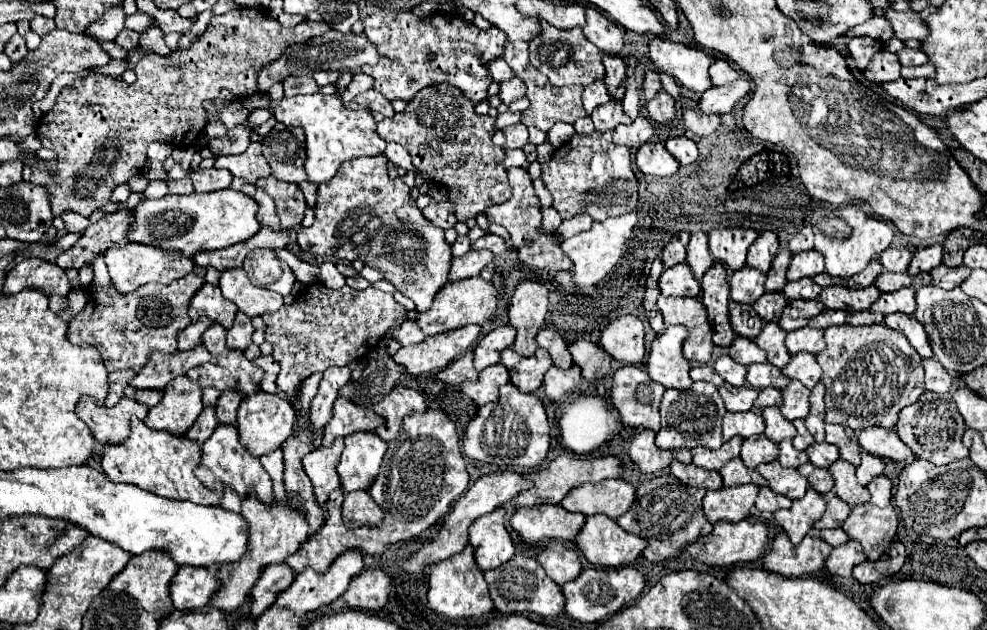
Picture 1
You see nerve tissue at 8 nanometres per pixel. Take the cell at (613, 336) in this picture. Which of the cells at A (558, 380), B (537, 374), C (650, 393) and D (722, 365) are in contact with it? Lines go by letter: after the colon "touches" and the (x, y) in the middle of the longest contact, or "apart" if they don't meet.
A: apart
B: apart
C: touches (630, 364)
D: apart

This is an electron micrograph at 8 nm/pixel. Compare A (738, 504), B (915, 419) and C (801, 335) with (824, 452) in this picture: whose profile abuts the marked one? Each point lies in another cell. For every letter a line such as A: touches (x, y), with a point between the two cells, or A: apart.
A: apart
B: apart
C: apart

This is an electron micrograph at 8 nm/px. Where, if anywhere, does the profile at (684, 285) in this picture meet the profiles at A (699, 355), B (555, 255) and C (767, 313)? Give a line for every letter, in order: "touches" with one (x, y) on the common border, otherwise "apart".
A: touches (679, 297)
B: apart
C: apart

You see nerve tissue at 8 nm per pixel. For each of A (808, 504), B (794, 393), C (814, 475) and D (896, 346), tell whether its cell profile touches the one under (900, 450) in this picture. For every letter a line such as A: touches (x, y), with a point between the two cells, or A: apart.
A: apart
B: apart
C: apart
D: touches (877, 425)

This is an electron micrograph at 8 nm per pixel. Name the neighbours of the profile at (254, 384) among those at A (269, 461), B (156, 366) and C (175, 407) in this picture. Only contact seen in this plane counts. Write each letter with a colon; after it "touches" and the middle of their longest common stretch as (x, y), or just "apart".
A: apart
B: touches (204, 362)
C: touches (194, 381)

